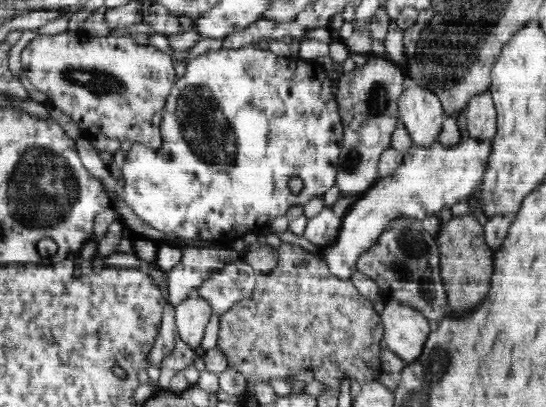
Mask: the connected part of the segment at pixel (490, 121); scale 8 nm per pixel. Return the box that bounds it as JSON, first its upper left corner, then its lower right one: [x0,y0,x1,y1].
[465,91,497,140]

